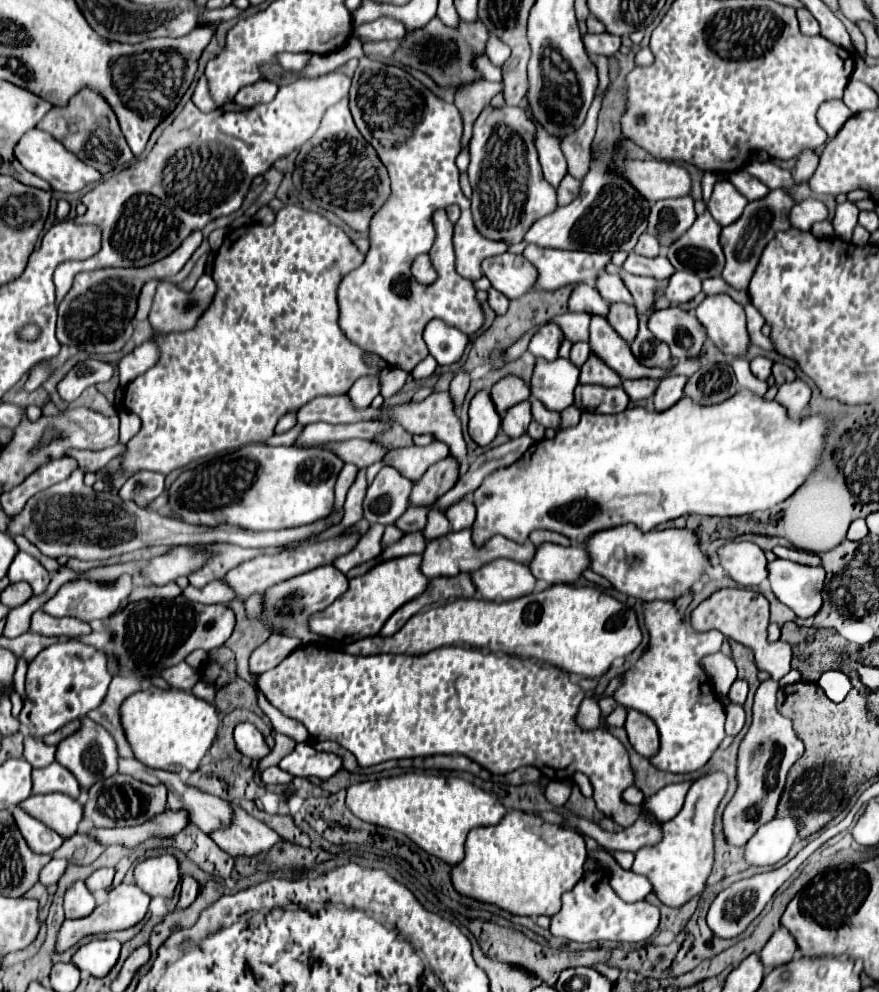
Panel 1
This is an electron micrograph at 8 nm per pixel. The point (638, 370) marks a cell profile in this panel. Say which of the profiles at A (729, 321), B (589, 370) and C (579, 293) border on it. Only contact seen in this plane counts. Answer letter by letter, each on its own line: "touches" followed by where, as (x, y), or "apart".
A: apart
B: touches (607, 365)
C: touches (598, 315)

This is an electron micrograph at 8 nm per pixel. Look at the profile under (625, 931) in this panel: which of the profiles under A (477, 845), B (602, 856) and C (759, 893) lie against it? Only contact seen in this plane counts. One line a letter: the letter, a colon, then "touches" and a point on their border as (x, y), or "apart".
A: touches (563, 894)
B: touches (616, 891)
C: apart

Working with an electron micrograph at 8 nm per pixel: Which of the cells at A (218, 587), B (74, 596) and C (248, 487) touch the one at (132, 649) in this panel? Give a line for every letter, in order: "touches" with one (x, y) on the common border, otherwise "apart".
A: touches (201, 602)
B: touches (112, 613)
C: apart

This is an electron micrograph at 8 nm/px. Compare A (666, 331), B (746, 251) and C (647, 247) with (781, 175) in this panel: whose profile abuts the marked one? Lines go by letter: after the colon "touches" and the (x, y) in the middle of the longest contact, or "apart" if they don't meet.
A: apart
B: touches (778, 188)
C: apart

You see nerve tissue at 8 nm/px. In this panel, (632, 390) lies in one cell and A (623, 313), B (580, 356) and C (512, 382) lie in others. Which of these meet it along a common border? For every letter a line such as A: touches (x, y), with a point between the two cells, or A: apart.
A: apart
B: apart
C: apart

